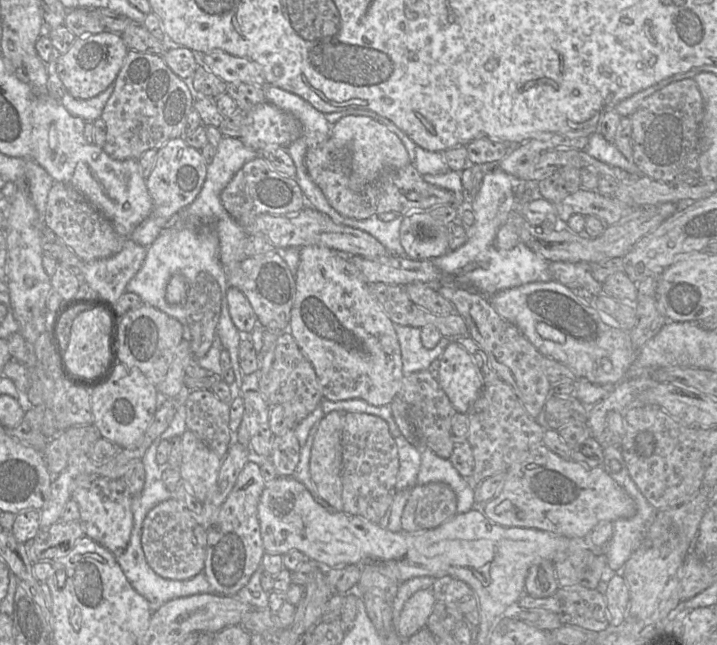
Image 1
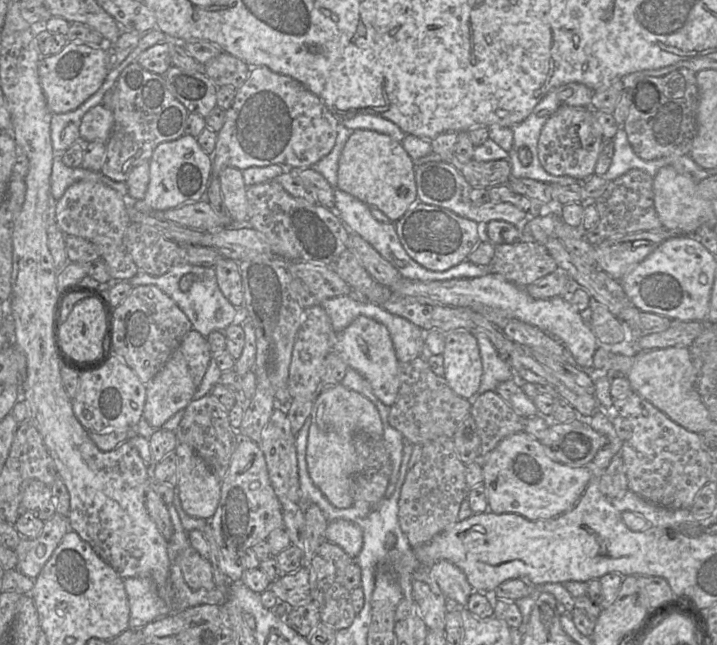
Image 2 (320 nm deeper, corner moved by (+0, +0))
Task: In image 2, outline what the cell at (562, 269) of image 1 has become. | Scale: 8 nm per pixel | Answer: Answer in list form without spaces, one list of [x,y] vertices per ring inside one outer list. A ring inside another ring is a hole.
[[[521,241],[495,245],[494,257],[488,267],[489,271],[500,274],[507,281],[526,287],[558,266],[543,244]]]

